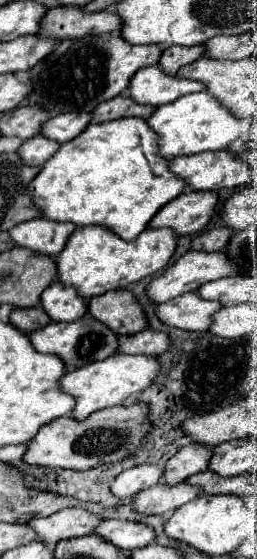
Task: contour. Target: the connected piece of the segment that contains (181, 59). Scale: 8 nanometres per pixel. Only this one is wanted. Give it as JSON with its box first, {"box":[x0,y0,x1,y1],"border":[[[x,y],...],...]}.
{"box":[160,47,204,73],"border":[[[166,47],[160,57],[160,67],[166,73],[176,73],[180,67],[200,59],[204,55],[204,47]]]}

